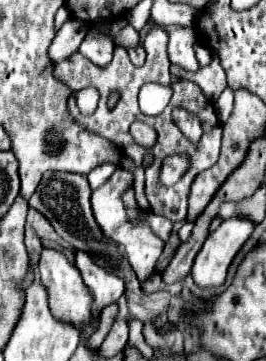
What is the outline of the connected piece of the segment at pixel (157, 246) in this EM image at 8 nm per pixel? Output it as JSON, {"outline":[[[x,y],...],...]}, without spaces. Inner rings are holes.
{"outline":[[[117,168],[117,170],[113,172],[113,176],[111,176],[103,186],[99,186],[99,188],[93,192],[91,204],[93,204],[95,220],[97,220],[97,224],[101,226],[103,234],[105,234],[107,238],[111,238],[113,242],[125,246],[127,260],[129,260],[131,268],[135,270],[139,282],[143,282],[147,276],[153,274],[155,264],[157,264],[157,260],[159,260],[159,256],[161,256],[161,252],[163,252],[165,242],[151,232],[151,228],[149,228],[149,224],[145,222],[145,218],[137,218],[137,220],[127,218],[125,206],[123,206],[123,192],[133,186],[133,180],[135,180],[135,178],[133,178],[133,172],[123,170],[123,168]]]}

